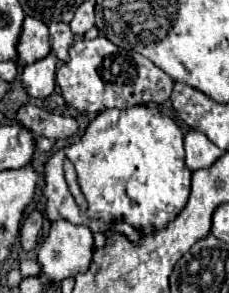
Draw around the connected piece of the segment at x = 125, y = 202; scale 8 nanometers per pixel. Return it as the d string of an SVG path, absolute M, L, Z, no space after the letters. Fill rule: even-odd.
M143 105L129 107L129 109L107 109L99 113L97 119L91 121L91 125L85 129L85 133L81 135L77 143L57 151L45 163L43 195L47 197L47 213L51 215L51 221L57 217L65 217L73 223L85 223L93 231L101 229L105 235L111 233L107 229L107 223L109 223L107 219L111 217L113 219L123 217L133 227L141 227L145 231L161 229L161 225L175 219L175 215L185 207L189 189L191 189L191 169L187 169L185 165L183 131L175 125L171 117L161 115L157 109L149 109ZM63 159L75 159L75 171L79 177L79 185L89 203L87 211L81 211L69 193L69 187L63 175Z

